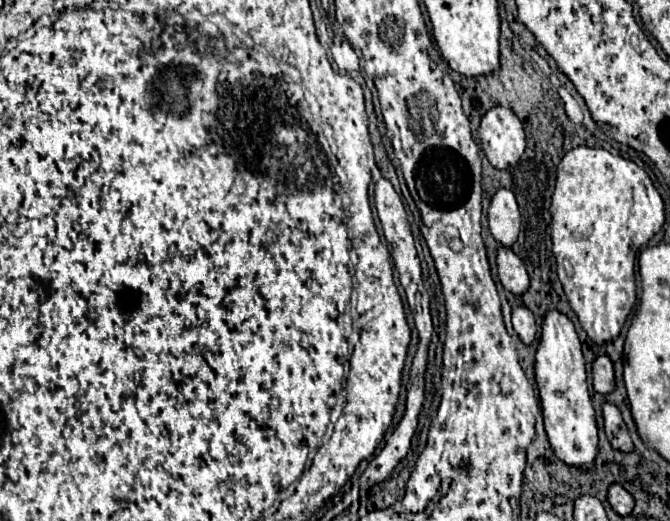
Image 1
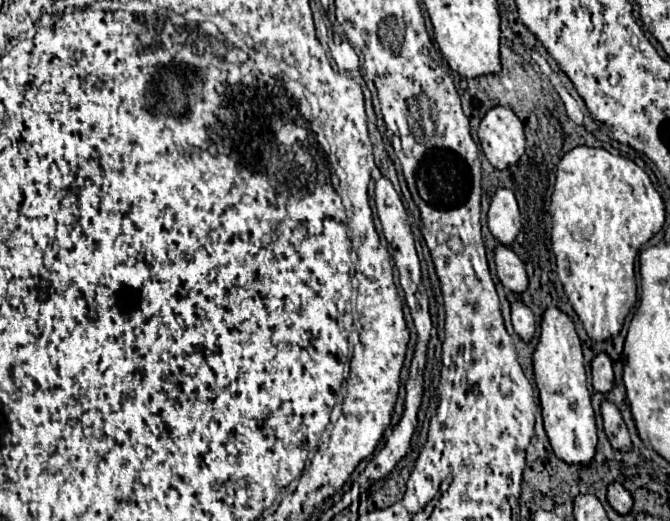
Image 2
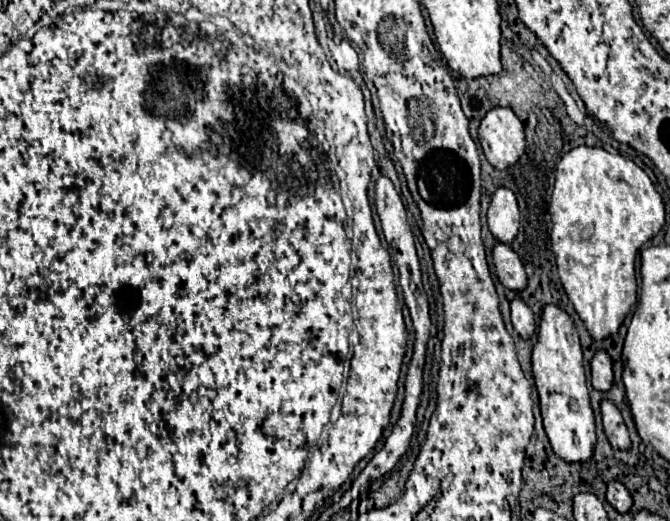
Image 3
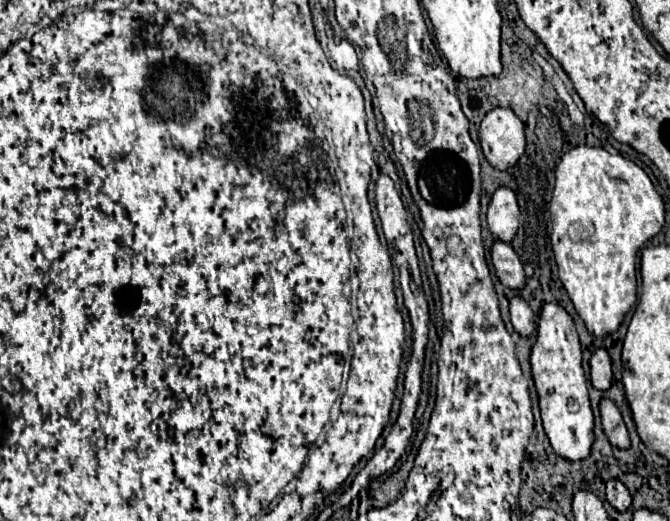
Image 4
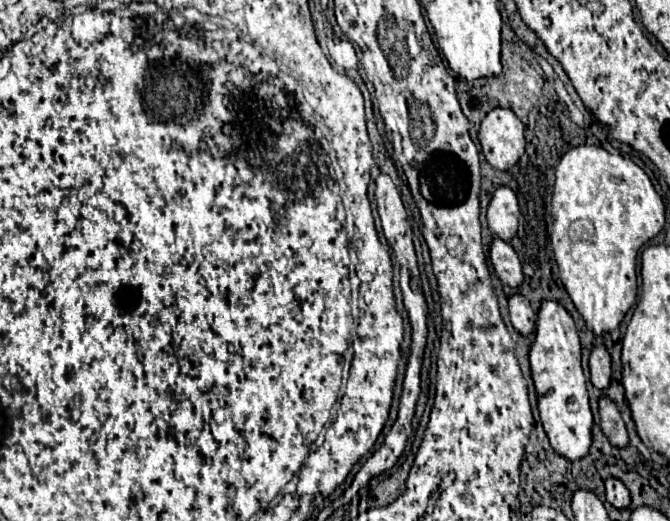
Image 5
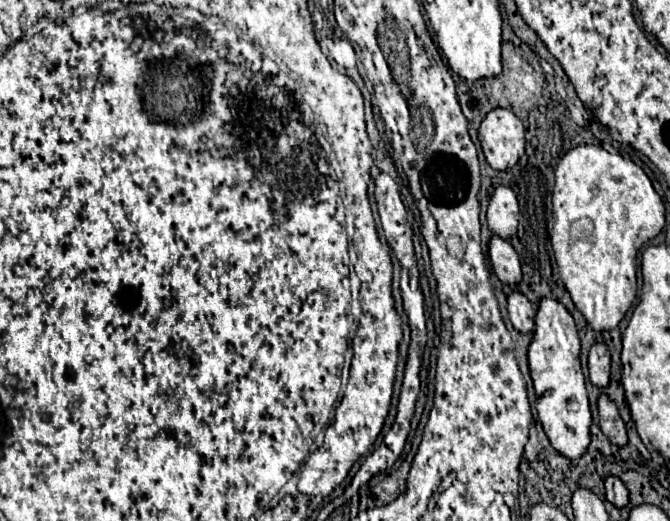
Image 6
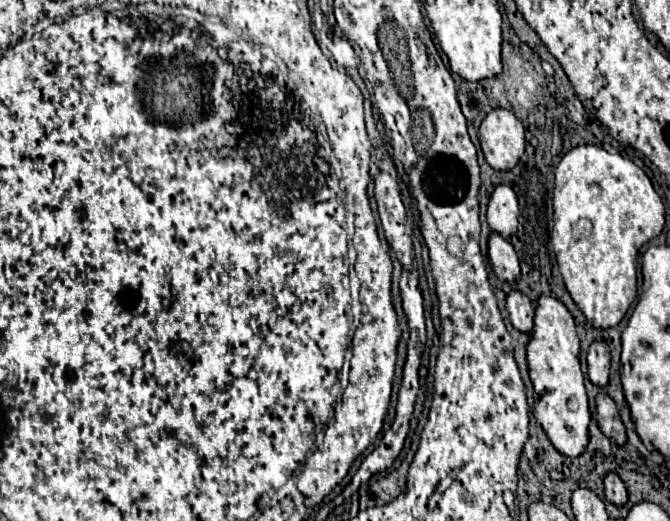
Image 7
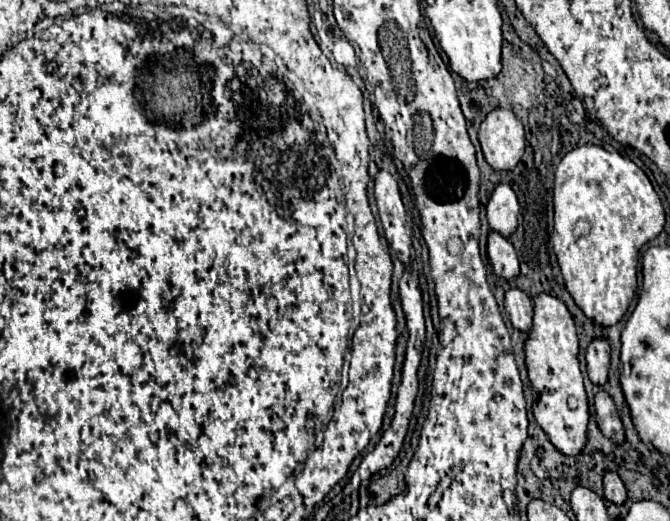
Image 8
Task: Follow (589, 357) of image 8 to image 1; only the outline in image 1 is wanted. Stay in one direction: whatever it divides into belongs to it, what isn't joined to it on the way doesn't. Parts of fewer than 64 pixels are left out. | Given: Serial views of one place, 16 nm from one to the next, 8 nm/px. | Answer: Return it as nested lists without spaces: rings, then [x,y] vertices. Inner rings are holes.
[[[606,354],[596,356],[596,360],[592,362],[592,386],[600,394],[608,394],[614,390],[612,360]]]

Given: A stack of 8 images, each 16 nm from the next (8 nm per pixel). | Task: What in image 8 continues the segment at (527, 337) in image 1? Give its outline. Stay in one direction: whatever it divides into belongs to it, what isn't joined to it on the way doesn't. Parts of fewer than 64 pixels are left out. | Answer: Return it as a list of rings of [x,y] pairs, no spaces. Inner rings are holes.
[[[512,286],[510,290],[506,290],[504,308],[510,316],[512,326],[522,332],[528,332],[528,328],[532,326],[532,300],[528,298],[528,294]]]

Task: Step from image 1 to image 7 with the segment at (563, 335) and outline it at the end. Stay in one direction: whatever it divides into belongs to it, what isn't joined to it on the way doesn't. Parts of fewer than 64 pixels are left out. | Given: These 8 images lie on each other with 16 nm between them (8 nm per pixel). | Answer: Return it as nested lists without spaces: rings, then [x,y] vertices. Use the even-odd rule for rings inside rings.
[[[552,296],[536,298],[536,314],[534,328],[530,332],[530,340],[526,344],[526,362],[528,374],[536,388],[544,388],[540,402],[534,406],[534,416],[538,424],[544,428],[546,436],[554,444],[554,448],[564,456],[580,456],[588,444],[588,396],[584,390],[584,376],[580,370],[580,342],[576,336],[576,326],[572,314],[566,306]]]

